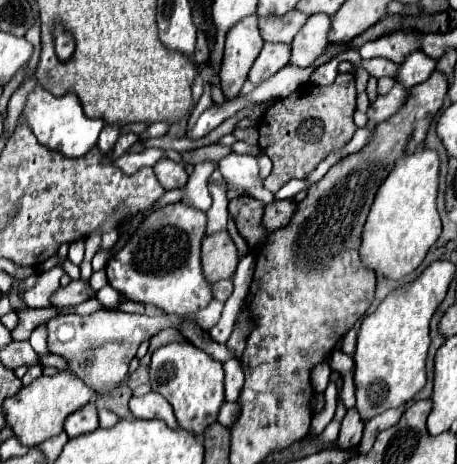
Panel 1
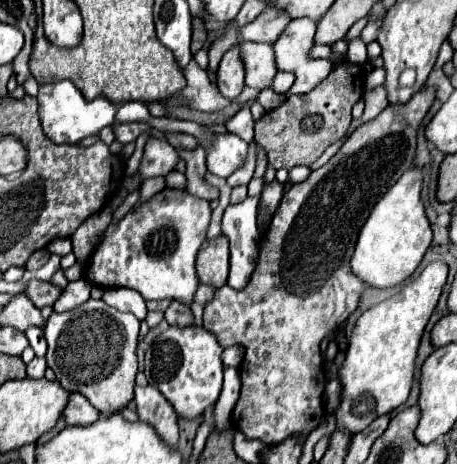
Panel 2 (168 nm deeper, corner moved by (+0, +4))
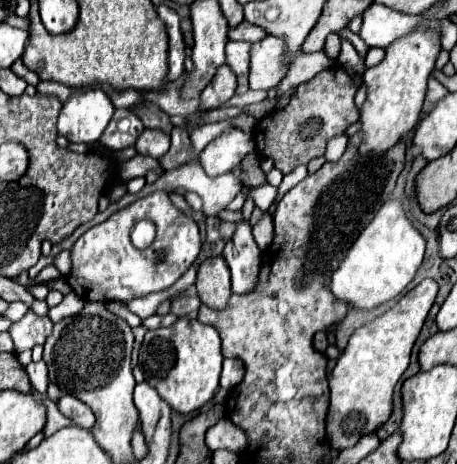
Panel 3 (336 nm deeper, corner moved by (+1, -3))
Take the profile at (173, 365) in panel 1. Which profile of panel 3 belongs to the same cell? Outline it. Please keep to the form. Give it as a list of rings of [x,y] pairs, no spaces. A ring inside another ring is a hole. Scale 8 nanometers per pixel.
[[[180,317],[170,327],[160,327],[146,333],[138,363],[144,371],[146,383],[154,385],[174,411],[186,415],[200,409],[216,395],[222,359],[224,357],[220,353],[218,331],[210,325],[200,323],[198,319]]]

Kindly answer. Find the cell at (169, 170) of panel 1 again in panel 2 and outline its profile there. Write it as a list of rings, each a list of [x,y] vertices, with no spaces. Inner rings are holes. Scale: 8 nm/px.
[[[149,138],[145,144],[145,154],[139,166],[139,174],[143,180],[155,176],[167,176],[171,170],[175,170],[177,162],[179,162],[179,152],[171,148],[169,142]]]

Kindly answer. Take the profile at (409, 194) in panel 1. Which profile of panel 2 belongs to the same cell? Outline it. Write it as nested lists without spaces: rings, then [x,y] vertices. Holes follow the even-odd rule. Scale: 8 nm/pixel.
[[[409,168],[403,176],[383,194],[383,198],[371,210],[367,222],[363,224],[357,240],[357,248],[351,260],[353,272],[369,286],[389,288],[407,280],[419,262],[425,256],[425,250],[431,244],[433,232],[425,214],[421,200],[423,188],[423,170]]]

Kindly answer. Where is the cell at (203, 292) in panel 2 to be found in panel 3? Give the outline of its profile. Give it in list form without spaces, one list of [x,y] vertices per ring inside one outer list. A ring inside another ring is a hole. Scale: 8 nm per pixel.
[[[176,297],[172,299],[172,313],[176,317],[184,317],[188,315],[190,311],[196,311],[200,307],[200,299],[198,297]]]

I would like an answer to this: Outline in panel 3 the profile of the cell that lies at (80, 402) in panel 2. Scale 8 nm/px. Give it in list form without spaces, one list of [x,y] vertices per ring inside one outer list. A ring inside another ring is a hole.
[[[64,395],[58,401],[58,409],[60,409],[60,413],[64,417],[72,419],[74,425],[80,425],[84,429],[92,427],[92,411],[90,411],[90,407],[86,407],[86,403],[76,399],[74,395]]]

